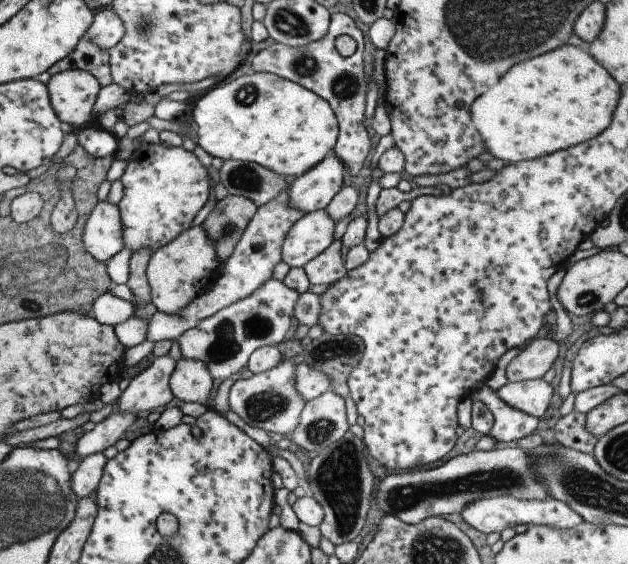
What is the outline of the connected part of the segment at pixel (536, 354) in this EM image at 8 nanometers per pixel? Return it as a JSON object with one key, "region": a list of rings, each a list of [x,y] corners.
{"region":[[[532,338],[505,366],[507,382],[541,379],[558,356],[558,344],[550,338]]]}

